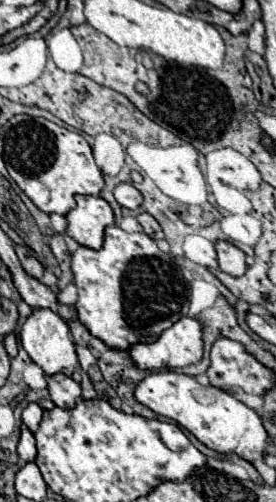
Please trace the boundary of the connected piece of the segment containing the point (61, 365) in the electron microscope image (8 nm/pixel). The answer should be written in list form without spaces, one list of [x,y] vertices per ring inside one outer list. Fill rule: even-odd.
[[[34,309],[34,313],[26,319],[26,323],[22,327],[20,339],[22,339],[24,351],[30,355],[30,359],[36,365],[42,367],[42,371],[46,375],[64,373],[64,375],[70,377],[74,373],[74,369],[78,365],[76,349],[74,349],[74,343],[72,343],[72,337],[70,337],[66,321],[62,317],[58,317],[54,311],[50,311],[50,309]]]

